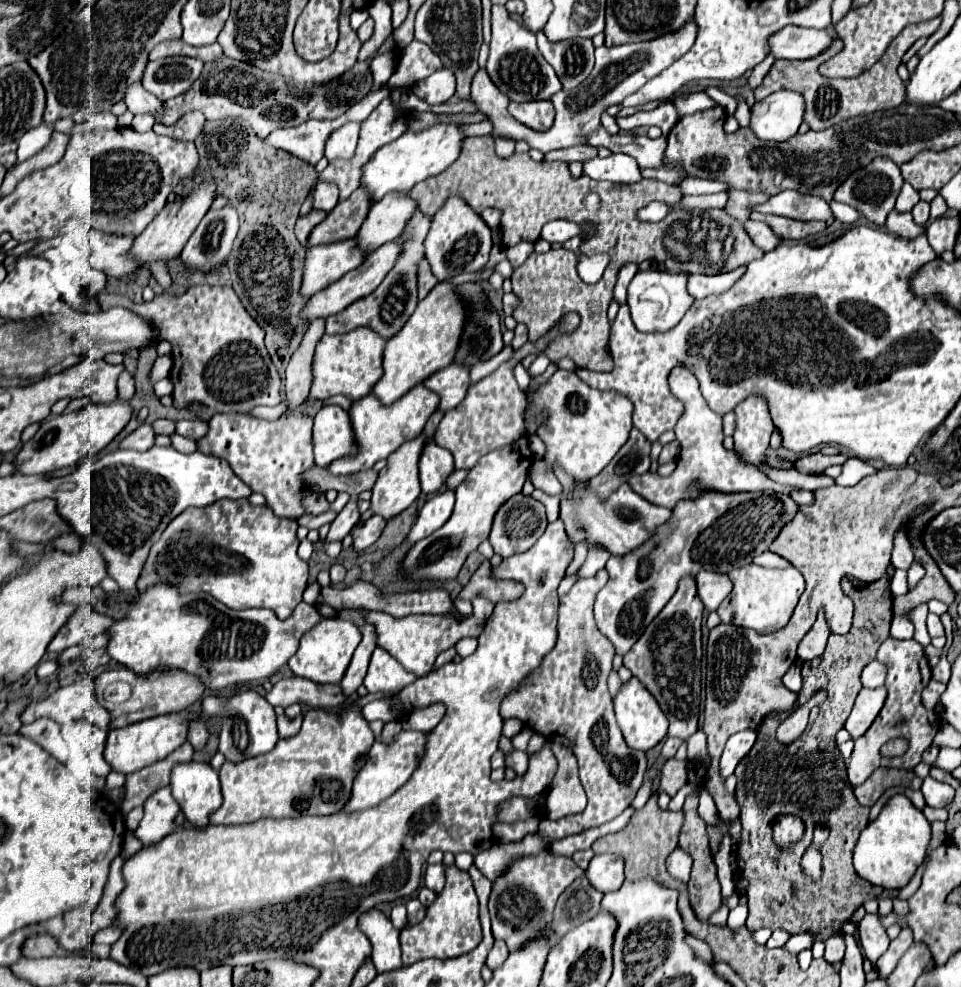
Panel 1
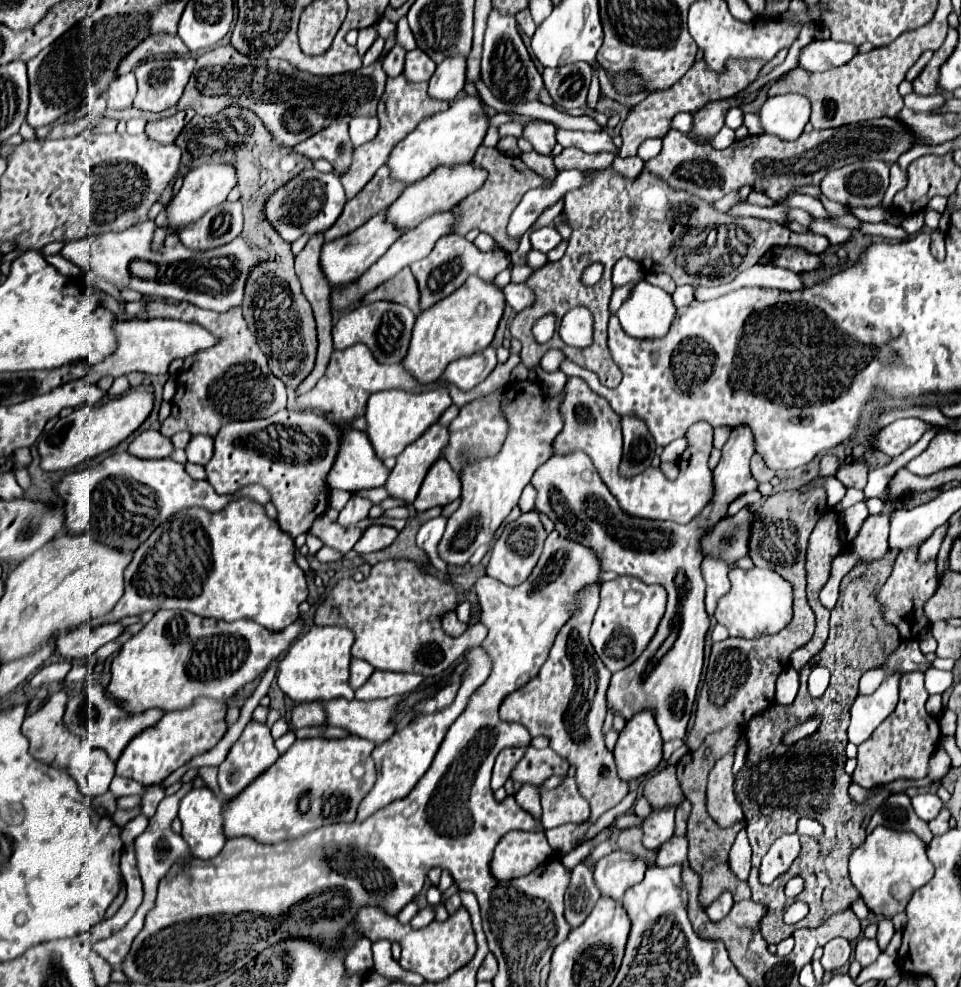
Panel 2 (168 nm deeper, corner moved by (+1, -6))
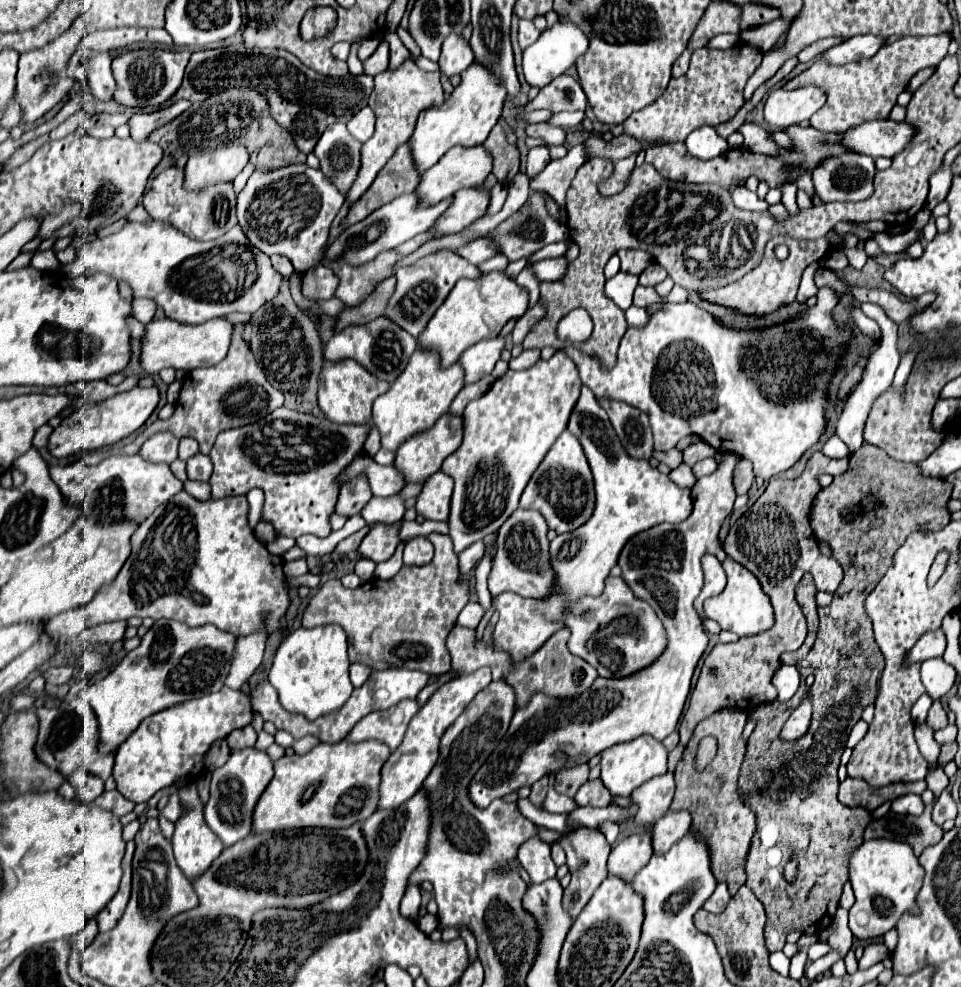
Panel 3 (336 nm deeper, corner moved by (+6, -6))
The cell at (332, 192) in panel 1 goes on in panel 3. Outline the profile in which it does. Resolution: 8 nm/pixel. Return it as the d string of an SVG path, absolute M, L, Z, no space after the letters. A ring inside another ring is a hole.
M292 164L272 172L254 172L248 178L244 190L238 196L238 224L246 232L246 238L264 254L288 256L296 270L310 270L322 260L332 220L340 212L342 204L344 194L338 188L334 188L334 184L330 184L330 180L326 180L326 176L320 170L314 170L306 164Z

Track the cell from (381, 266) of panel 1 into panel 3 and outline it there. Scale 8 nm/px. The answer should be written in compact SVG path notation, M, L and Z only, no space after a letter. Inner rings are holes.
M482 188L460 190L454 194L448 210L432 224L432 228L428 232L434 234L436 238L448 236L448 234L458 234L468 224L472 224L474 220L484 216L488 202L490 202L490 194Z

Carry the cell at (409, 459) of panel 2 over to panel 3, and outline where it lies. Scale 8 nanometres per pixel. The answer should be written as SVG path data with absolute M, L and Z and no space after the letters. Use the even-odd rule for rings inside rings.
M444 414L428 432L422 432L422 434L412 436L410 440L406 440L396 450L394 468L404 476L406 484L424 482L428 476L432 476L434 472L440 470L444 458L448 454L452 454L458 448L460 442L462 442L462 418L460 416L452 416L452 414Z

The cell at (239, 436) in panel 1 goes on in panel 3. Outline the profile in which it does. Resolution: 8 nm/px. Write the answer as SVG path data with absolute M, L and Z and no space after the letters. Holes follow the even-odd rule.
M282 406L262 422L224 430L218 434L210 452L214 464L208 480L212 498L246 494L258 486L266 494L262 518L274 524L278 536L298 538L302 534L314 534L324 538L332 532L328 516L334 512L338 498L334 480L362 450L368 428L368 424L334 424L326 418L300 414Z

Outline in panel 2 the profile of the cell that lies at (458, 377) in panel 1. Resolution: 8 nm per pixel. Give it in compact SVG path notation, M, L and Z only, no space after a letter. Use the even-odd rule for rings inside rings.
M489 346L483 352L471 354L469 358L463 356L453 364L449 364L443 374L443 380L455 384L461 390L471 390L479 382L483 382L493 372L495 366L497 366L497 354L495 348Z

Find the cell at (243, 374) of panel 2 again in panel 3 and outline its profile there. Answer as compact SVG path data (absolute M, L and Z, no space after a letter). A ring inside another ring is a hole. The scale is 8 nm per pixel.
M234 324L232 332L232 344L224 360L220 360L214 366L206 368L196 368L184 376L184 384L176 402L176 410L172 418L168 420L156 420L152 422L138 438L126 446L122 446L122 454L138 454L140 446L154 434L158 432L170 432L178 438L190 436L198 440L200 452L210 454L210 448L214 446L214 440L218 432L226 428L238 428L252 424L254 420L260 420L262 416L268 416L274 412L278 406L284 404L282 392L278 392L264 376L264 370L256 364L256 358L244 340L244 326L246 324Z

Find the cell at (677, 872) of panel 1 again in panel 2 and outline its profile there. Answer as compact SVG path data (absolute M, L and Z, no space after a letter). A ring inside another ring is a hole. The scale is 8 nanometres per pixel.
M671 836L665 844L659 846L657 866L671 866L671 864L687 864L687 838L685 836Z

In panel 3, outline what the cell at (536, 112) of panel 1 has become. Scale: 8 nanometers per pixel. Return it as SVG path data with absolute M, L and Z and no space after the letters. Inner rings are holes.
M546 146L530 148L528 160L526 160L526 174L528 174L530 178L536 176L548 162L550 162L550 154L548 154L548 148L546 148Z

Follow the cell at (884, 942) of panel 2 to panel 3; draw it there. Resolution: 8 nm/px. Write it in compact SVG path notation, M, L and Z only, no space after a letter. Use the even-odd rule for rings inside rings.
M870 942L866 948L864 948L864 956L860 958L860 970L864 968L870 968L872 964L884 960L888 956L888 948L884 942Z

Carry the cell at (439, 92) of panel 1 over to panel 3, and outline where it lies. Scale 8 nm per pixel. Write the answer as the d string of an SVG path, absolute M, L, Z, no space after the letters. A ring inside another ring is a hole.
M448 36L442 44L442 54L438 60L440 72L450 80L456 74L462 74L474 62L470 44L462 36Z

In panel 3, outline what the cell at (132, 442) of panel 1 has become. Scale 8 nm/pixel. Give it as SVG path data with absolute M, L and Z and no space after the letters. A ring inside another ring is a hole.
M162 432L162 434L154 434L152 438L148 438L142 444L138 454L150 462L170 464L176 460L176 452L178 452L178 438L170 436L168 432Z

